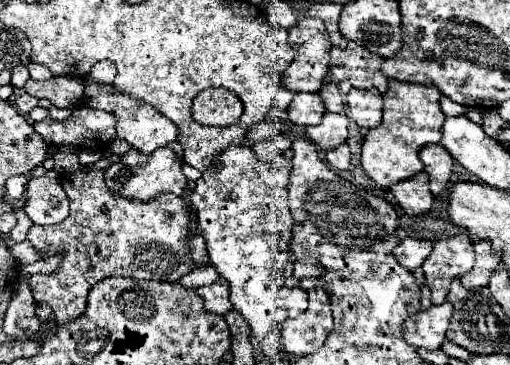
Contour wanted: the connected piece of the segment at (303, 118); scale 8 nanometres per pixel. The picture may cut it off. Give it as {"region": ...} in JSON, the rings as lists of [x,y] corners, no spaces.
{"region":[[[307,92],[307,94],[295,94],[287,112],[289,112],[289,120],[293,124],[311,126],[311,124],[319,124],[323,120],[325,106],[317,92],[313,92],[313,94]]]}

